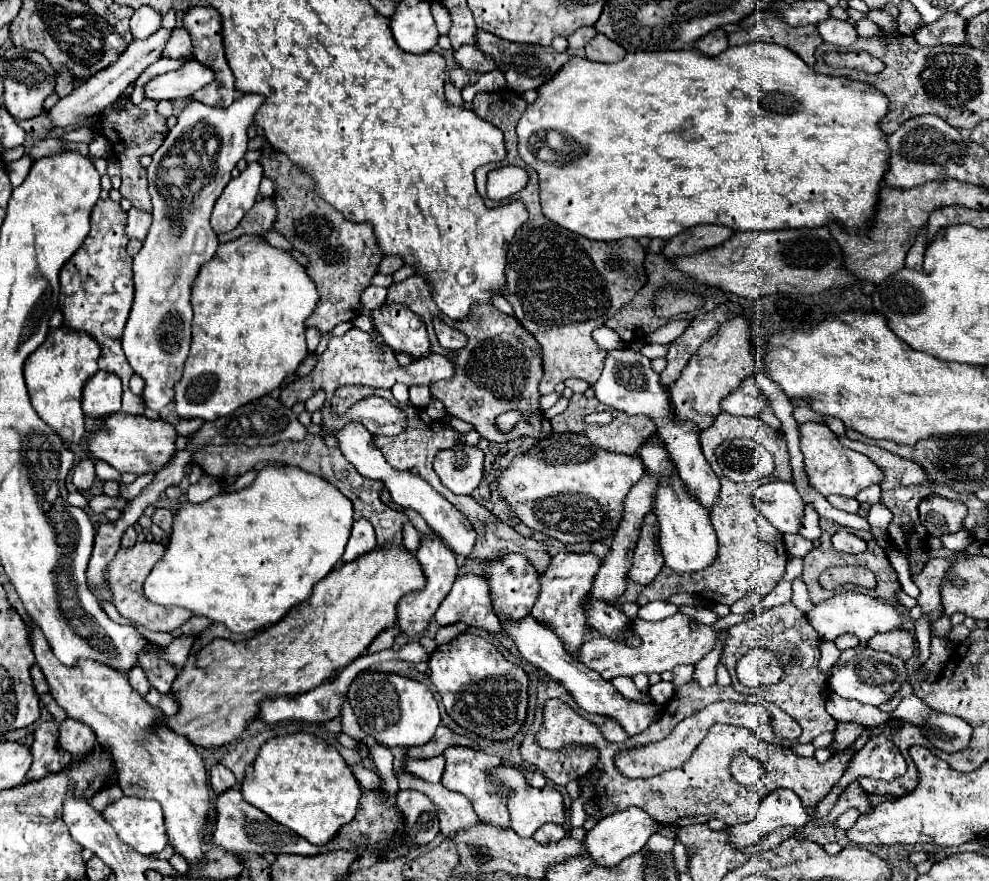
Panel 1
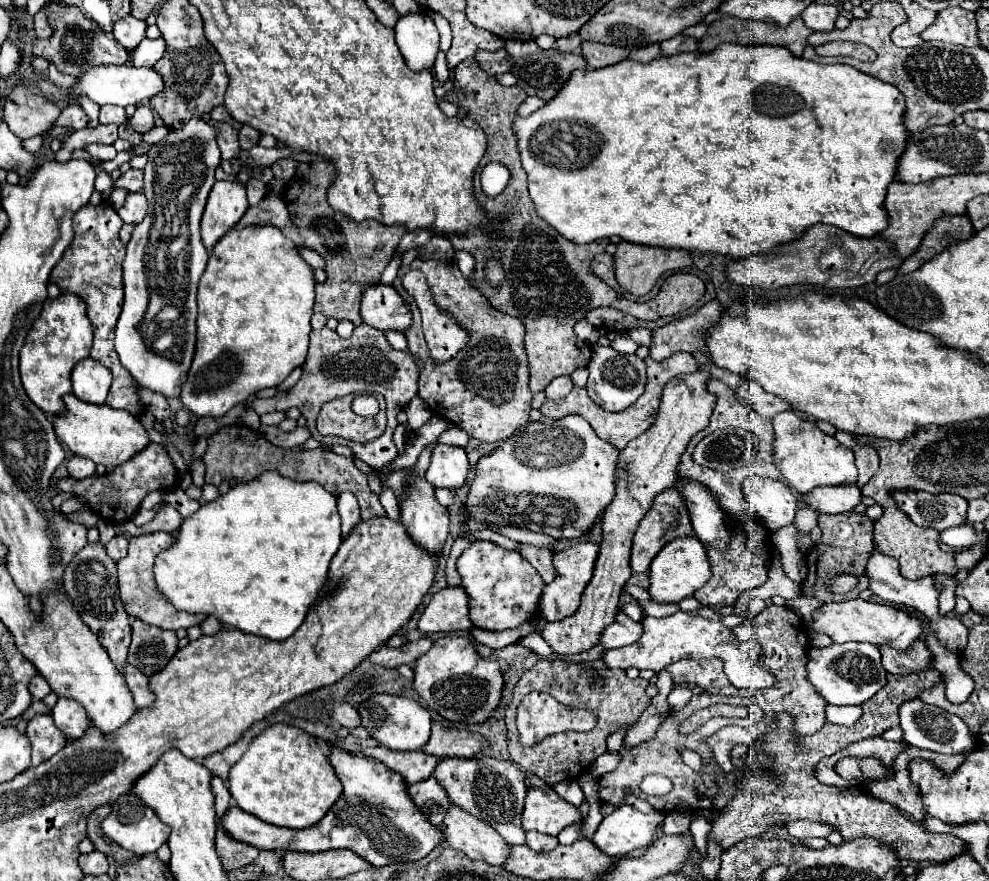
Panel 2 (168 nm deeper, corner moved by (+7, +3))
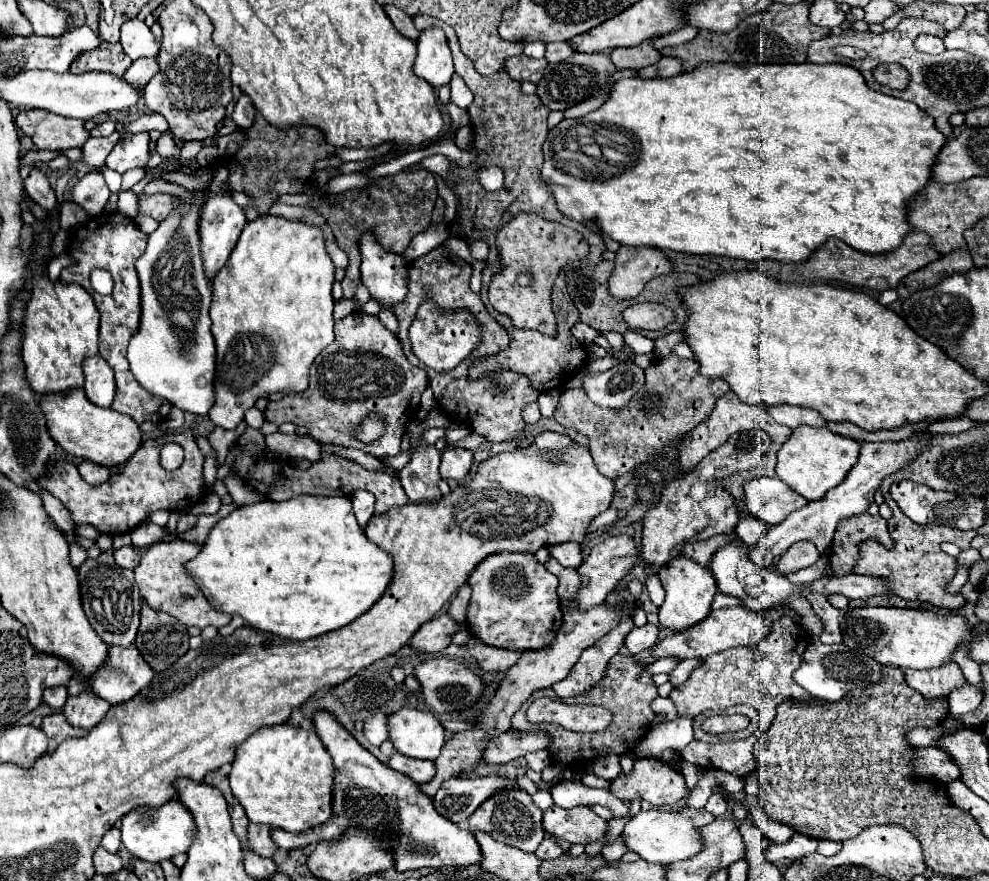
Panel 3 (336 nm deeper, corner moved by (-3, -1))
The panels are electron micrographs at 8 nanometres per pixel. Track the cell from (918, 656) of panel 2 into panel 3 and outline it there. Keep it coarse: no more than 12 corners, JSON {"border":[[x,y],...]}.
{"border":[[955,661],[935,669],[903,669],[927,697],[949,695],[965,683]]}

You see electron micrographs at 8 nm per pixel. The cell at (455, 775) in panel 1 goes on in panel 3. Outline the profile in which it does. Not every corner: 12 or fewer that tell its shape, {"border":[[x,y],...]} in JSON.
{"border":[[501,789],[469,817],[471,829],[535,853],[545,837],[539,807]]}

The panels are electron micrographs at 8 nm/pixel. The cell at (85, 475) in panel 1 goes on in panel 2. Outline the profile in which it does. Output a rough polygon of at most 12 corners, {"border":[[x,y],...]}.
{"border":[[75,455],[67,463],[69,477],[85,479],[95,473],[91,459]]}

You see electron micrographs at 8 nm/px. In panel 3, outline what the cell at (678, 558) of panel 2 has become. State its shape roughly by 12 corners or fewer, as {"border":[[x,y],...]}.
{"border":[[677,555],[661,565],[659,623],[681,631],[707,617],[709,567]]}

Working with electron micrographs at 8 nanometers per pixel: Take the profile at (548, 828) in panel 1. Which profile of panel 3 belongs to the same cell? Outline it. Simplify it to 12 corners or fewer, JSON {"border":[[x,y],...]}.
{"border":[[545,837],[537,847],[539,859],[563,855],[557,841]]}

